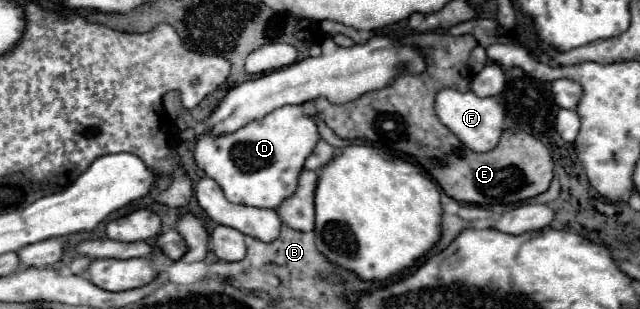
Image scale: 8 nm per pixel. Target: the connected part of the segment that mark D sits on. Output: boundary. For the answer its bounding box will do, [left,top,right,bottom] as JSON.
[193,104,319,210]

